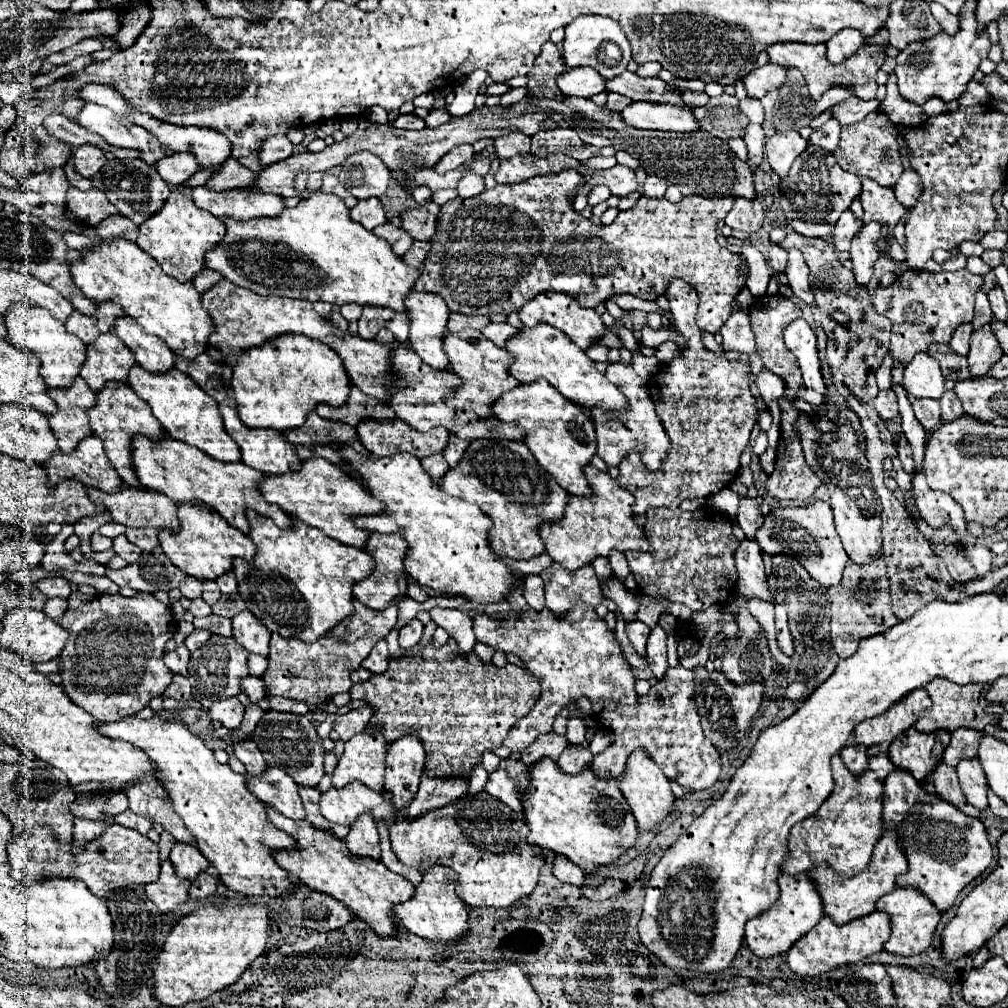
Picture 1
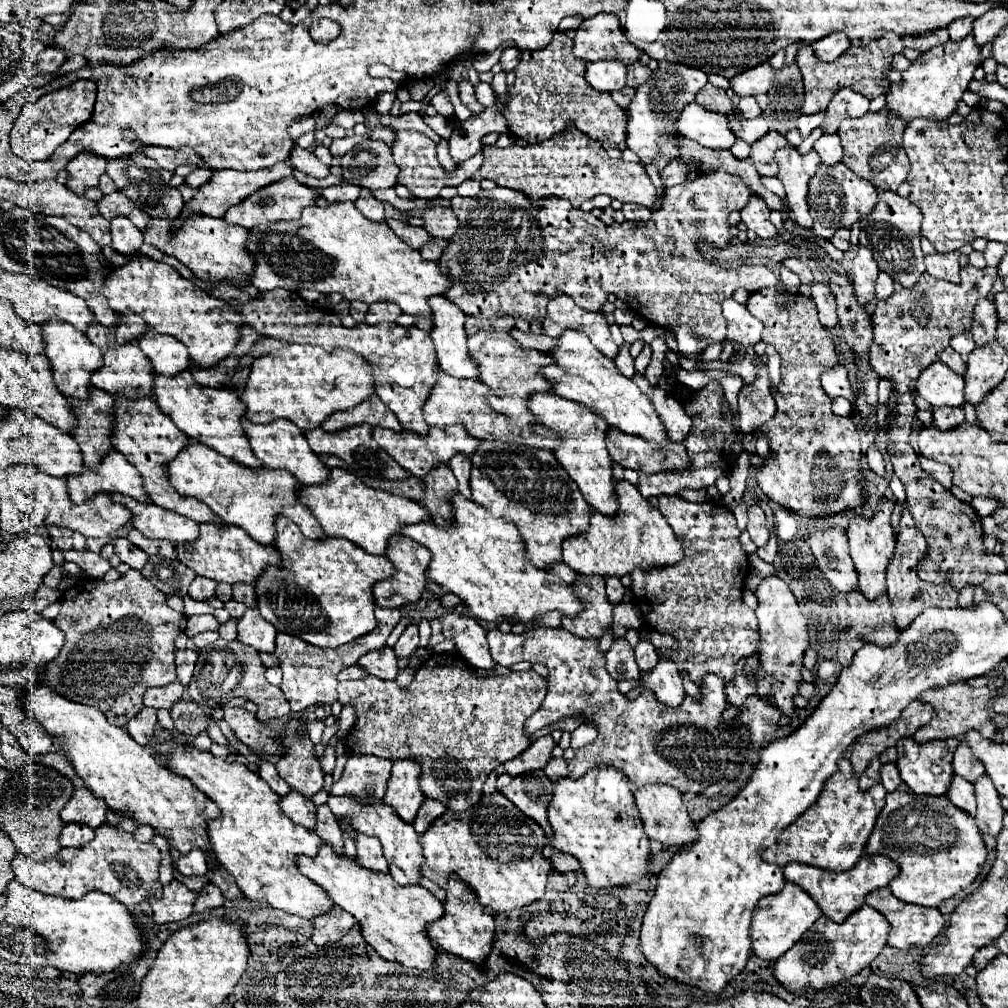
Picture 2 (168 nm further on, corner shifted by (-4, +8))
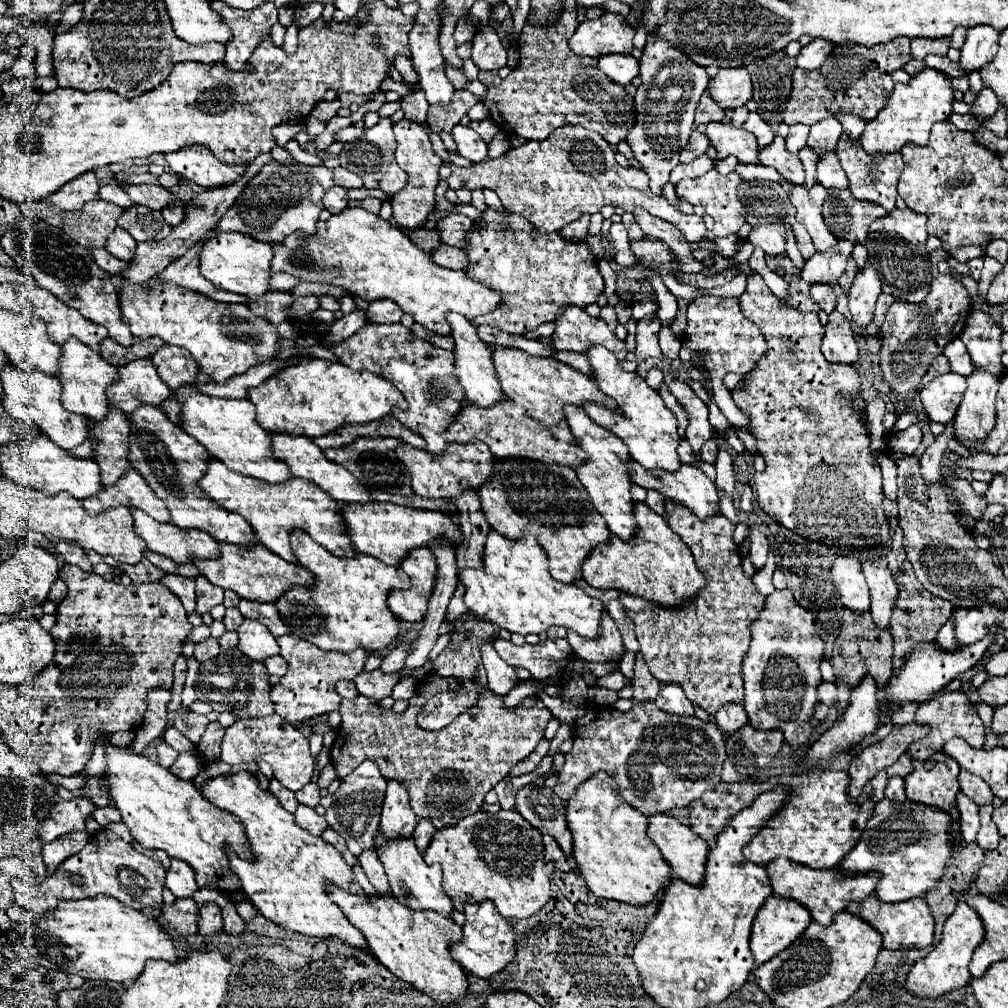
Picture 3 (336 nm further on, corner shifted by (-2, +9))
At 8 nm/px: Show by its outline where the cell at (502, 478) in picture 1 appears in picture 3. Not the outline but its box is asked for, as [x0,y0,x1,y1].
[478,457,610,583]

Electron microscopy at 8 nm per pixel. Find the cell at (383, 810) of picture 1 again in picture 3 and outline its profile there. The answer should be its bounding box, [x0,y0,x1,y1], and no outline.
[374,829,454,917]

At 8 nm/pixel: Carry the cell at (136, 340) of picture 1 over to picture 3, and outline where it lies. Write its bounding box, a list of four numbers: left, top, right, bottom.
[150,345,198,391]

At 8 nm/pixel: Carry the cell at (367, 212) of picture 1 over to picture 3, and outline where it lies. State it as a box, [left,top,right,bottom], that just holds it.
[350,197,382,215]

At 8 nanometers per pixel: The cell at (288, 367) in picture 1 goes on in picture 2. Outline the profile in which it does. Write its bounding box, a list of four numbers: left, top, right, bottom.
[242,346,374,432]

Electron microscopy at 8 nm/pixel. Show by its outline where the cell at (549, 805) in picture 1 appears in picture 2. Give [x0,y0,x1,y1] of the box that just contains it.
[548,766,652,888]

